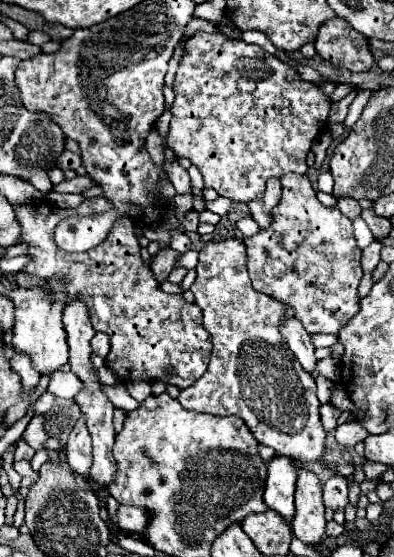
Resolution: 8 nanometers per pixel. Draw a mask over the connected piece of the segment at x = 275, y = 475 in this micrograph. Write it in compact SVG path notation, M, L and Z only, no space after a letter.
M275 456L267 464L265 482L265 504L275 510L285 522L293 520L293 492L295 492L297 472L293 472L293 460L285 456Z

